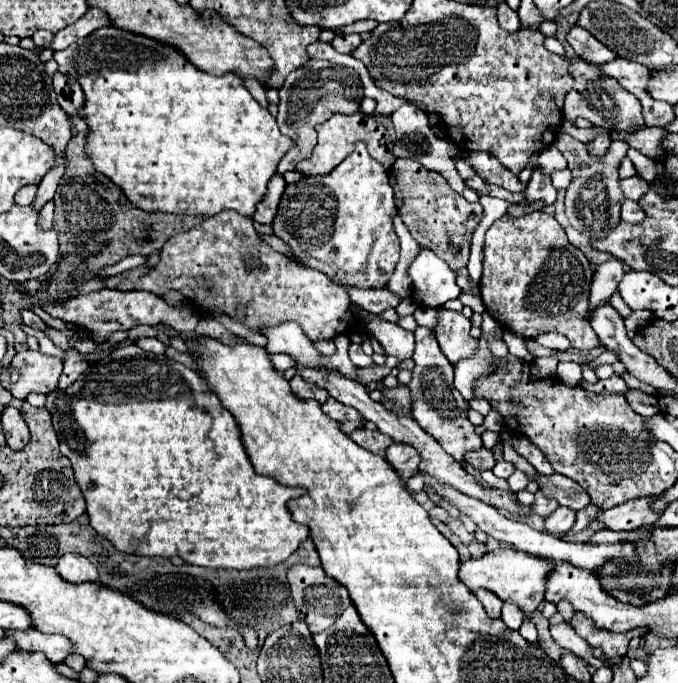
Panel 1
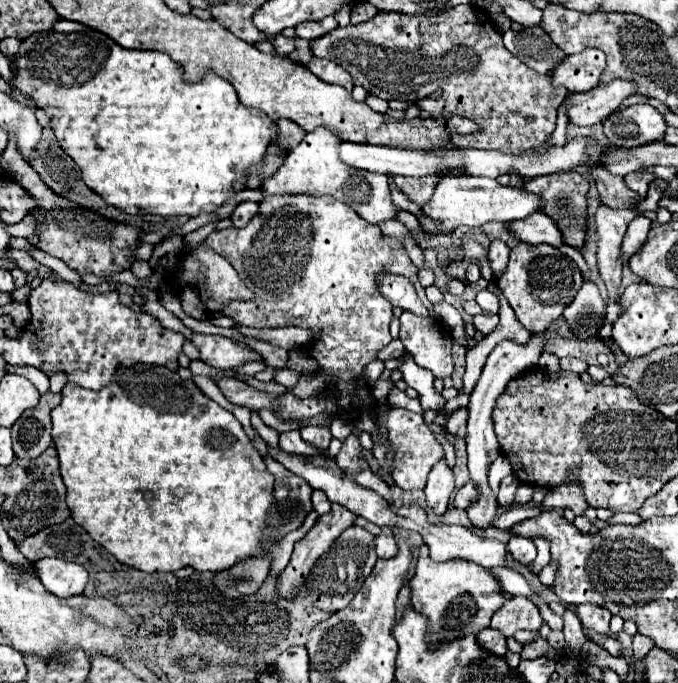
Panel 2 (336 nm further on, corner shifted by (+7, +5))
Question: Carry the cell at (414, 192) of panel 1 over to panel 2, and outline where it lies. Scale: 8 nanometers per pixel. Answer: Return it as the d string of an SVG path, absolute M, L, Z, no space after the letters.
M395 176L395 184L401 192L405 192L417 206L423 206L429 202L435 186L437 186L437 176L421 176L421 178L405 178L405 176Z

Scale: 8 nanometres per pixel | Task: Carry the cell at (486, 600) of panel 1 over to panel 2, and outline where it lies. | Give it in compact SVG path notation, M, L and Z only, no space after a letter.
M485 628L485 630L477 636L477 642L481 644L481 648L485 648L485 652L493 652L495 656L505 656L505 652L507 652L505 636L503 636L499 630Z

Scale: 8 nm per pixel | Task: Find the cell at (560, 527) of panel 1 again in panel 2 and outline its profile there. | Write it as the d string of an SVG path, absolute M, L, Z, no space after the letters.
M511 536L509 544L507 544L507 552L521 564L529 564L535 560L537 556L537 550L535 550L535 544L533 540L529 538L523 538L523 536Z

